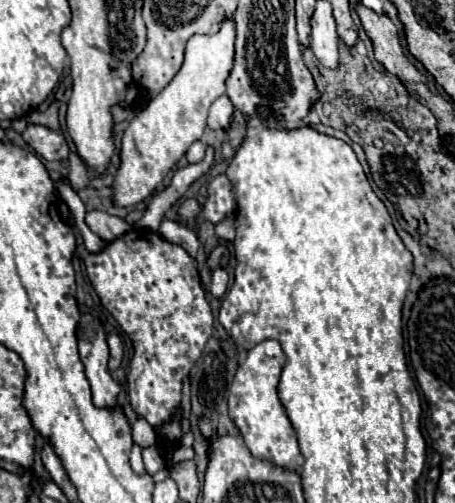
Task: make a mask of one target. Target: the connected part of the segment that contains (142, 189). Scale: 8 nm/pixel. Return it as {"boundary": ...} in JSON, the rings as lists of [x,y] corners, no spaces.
{"boundary":[[[225,18],[221,22],[219,32],[215,34],[193,34],[185,48],[185,62],[181,70],[175,74],[175,78],[143,108],[135,114],[135,118],[129,122],[129,128],[125,130],[123,144],[121,144],[121,168],[115,176],[113,188],[115,188],[115,204],[117,206],[133,206],[153,194],[153,190],[161,184],[161,180],[167,176],[167,172],[177,164],[177,160],[185,154],[185,150],[191,146],[191,142],[199,140],[205,122],[209,106],[219,98],[225,96],[225,80],[229,78],[229,72],[233,68],[233,56],[235,56],[235,22],[233,18]]]}

